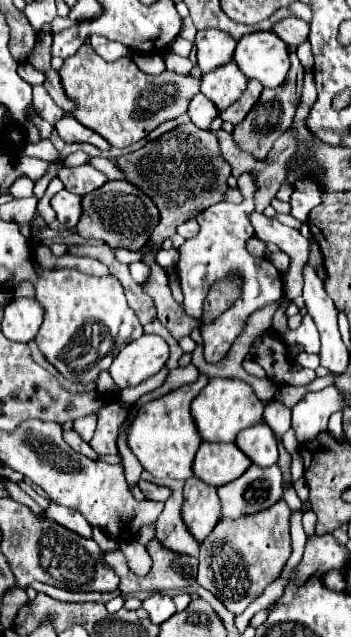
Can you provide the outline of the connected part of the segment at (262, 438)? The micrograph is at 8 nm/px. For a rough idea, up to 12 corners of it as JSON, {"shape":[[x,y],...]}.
{"shape":[[264,420],[242,430],[236,446],[258,466],[278,462]]}

